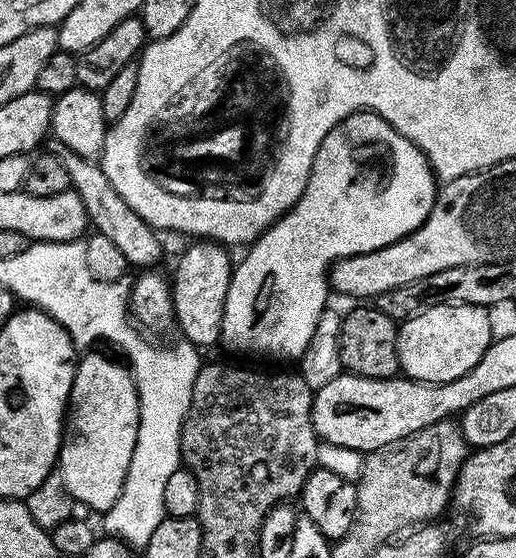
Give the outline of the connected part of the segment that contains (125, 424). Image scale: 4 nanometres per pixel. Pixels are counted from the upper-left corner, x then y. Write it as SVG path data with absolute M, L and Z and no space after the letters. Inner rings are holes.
M86 352L86 354L77 359L74 368L74 379L72 380L72 388L70 389L70 400L66 407L66 416L64 419L64 429L62 432L62 445L58 448L57 469L62 472L64 484L67 491L73 498L73 501L80 501L86 504L93 512L105 512L112 508L112 504L116 504L116 500L120 496L120 492L124 488L124 480L128 476L128 464L132 464L132 452L138 443L138 390L134 387L134 375L130 373L125 365L122 366L114 358L109 358L106 354L90 354L94 352Z

